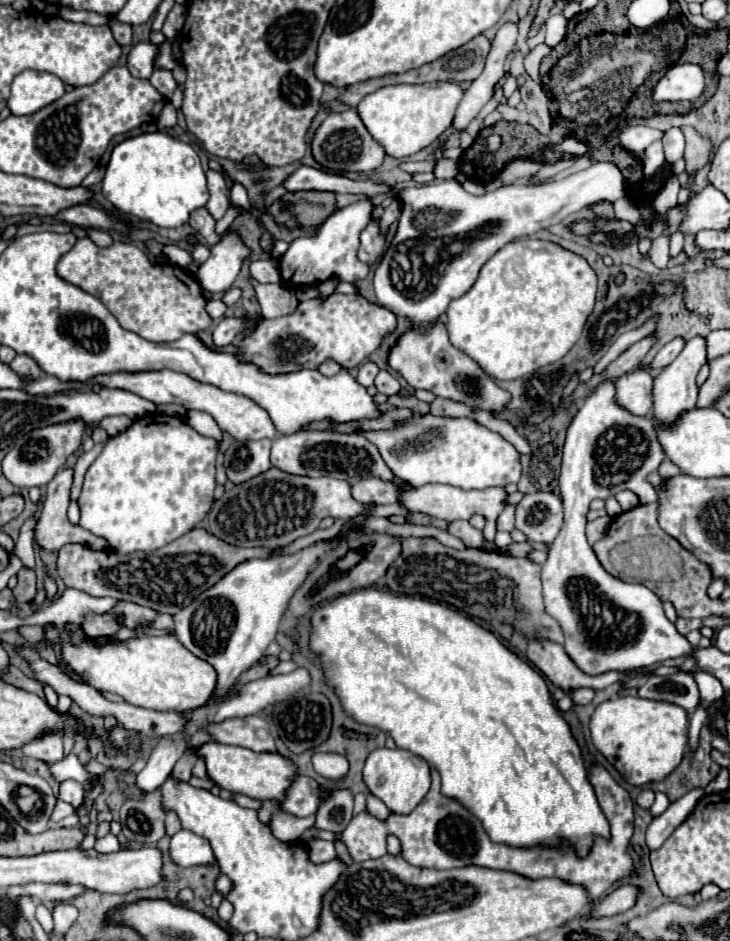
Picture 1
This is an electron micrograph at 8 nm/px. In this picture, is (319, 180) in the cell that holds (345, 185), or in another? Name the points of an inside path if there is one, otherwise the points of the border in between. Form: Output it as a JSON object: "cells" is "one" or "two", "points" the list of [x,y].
{"cells":"one","points":[[332,182]]}

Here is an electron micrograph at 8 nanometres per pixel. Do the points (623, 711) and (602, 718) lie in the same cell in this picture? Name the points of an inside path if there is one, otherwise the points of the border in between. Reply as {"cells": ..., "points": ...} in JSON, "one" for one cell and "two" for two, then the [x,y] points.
{"cells":"one","points":[[613,717]]}

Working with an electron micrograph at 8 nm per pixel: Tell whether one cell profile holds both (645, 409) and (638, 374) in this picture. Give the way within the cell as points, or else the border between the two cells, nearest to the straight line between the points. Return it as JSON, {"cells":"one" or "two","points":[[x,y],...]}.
{"cells":"one","points":[[636,392]]}

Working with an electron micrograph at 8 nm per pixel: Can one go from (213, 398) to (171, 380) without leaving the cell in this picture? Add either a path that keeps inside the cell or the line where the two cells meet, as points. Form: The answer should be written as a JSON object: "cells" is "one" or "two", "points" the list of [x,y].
{"cells":"one","points":[[191,395]]}

